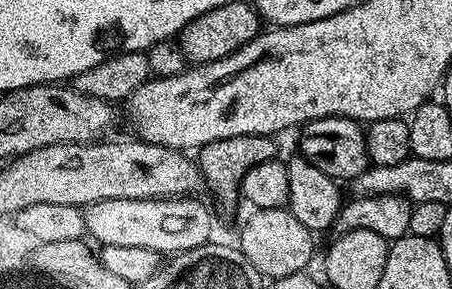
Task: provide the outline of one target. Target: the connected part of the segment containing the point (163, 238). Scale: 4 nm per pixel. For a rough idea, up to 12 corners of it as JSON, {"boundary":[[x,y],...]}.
{"boundary":[[107,199],[84,206],[102,246],[185,253],[209,241],[189,199]]}

